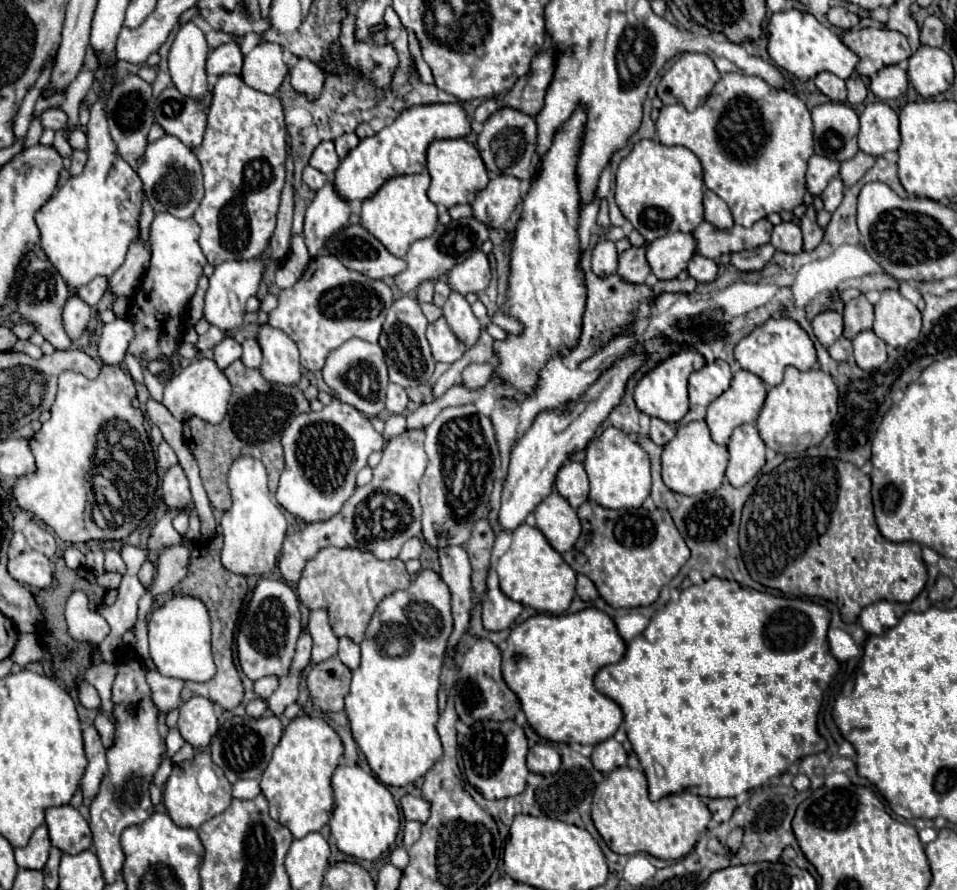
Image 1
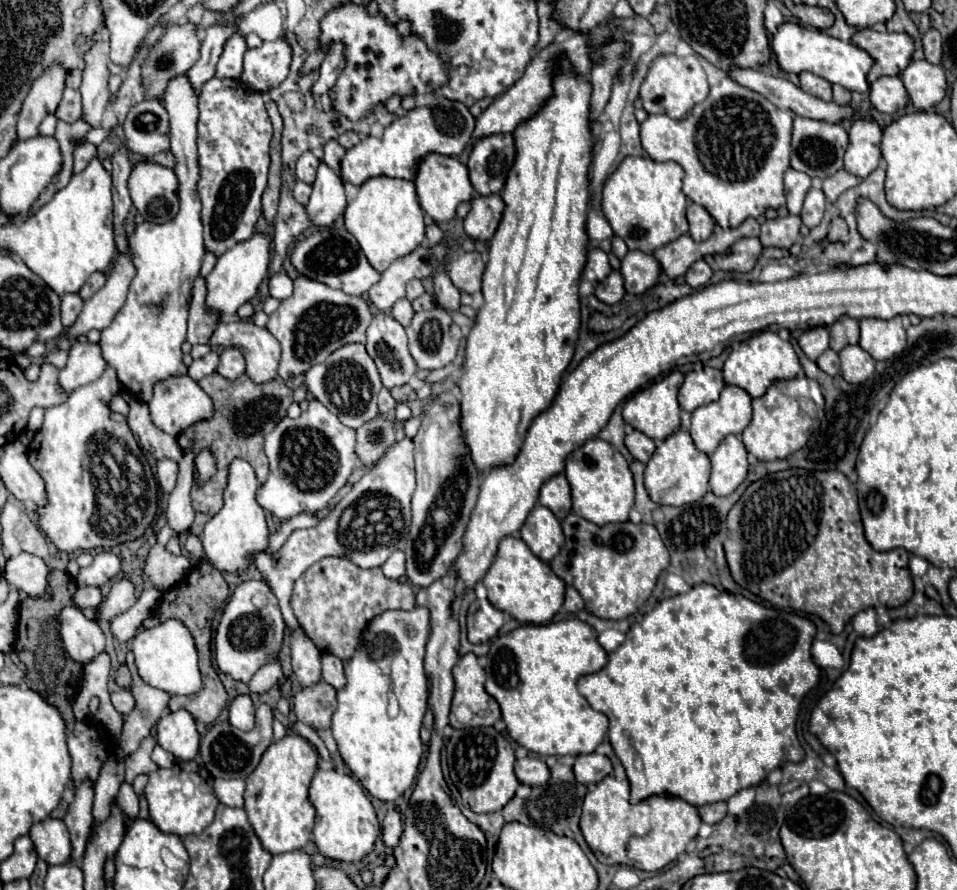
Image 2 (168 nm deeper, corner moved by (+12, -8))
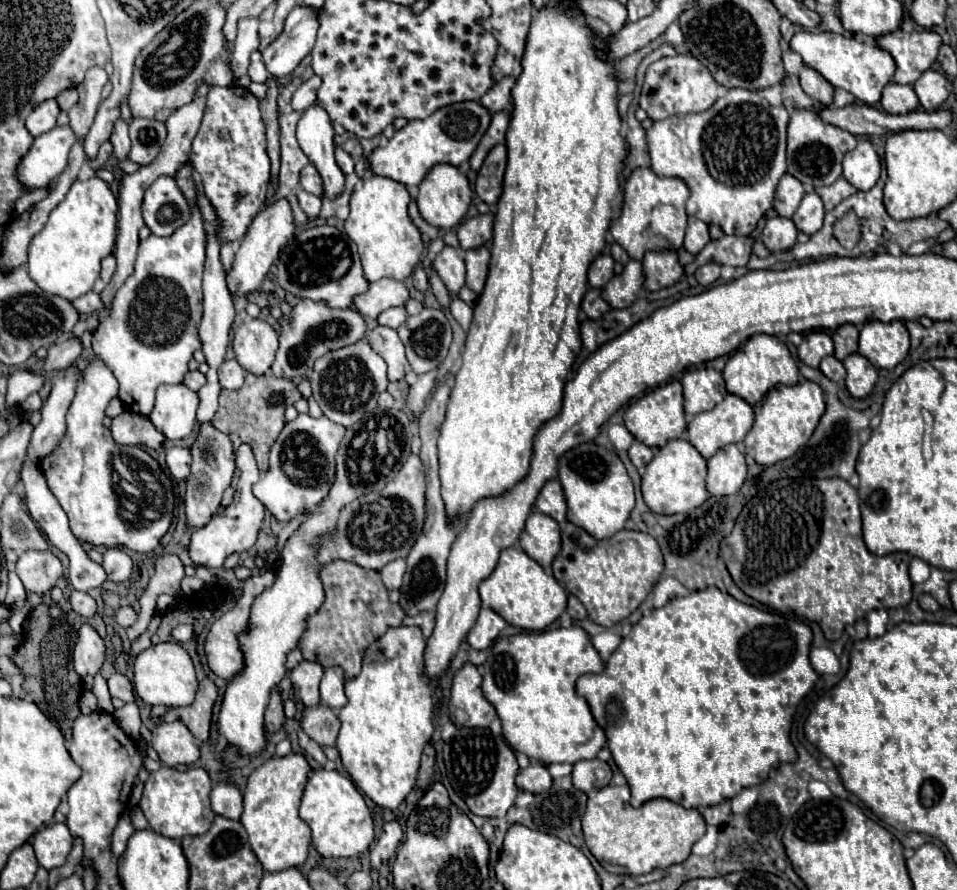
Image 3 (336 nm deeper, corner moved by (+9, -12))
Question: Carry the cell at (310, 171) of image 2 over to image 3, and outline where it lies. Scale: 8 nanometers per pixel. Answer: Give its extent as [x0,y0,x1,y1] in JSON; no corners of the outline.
[301,164,323,196]

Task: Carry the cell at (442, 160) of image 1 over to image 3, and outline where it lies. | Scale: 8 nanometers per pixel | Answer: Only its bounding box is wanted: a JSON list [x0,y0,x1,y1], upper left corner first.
[417,164,471,230]

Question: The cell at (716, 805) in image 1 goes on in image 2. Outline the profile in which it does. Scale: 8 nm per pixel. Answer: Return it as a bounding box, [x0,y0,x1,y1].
[698,802,726,824]

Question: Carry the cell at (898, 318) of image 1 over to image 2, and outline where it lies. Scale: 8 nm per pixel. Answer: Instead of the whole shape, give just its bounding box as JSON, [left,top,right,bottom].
[860,316,906,360]

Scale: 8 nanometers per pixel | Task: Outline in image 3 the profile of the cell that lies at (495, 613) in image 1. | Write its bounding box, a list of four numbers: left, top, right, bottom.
[467,608,507,650]

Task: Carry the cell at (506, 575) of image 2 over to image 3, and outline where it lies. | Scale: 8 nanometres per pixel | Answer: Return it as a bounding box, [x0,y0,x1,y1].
[479,546,567,630]

